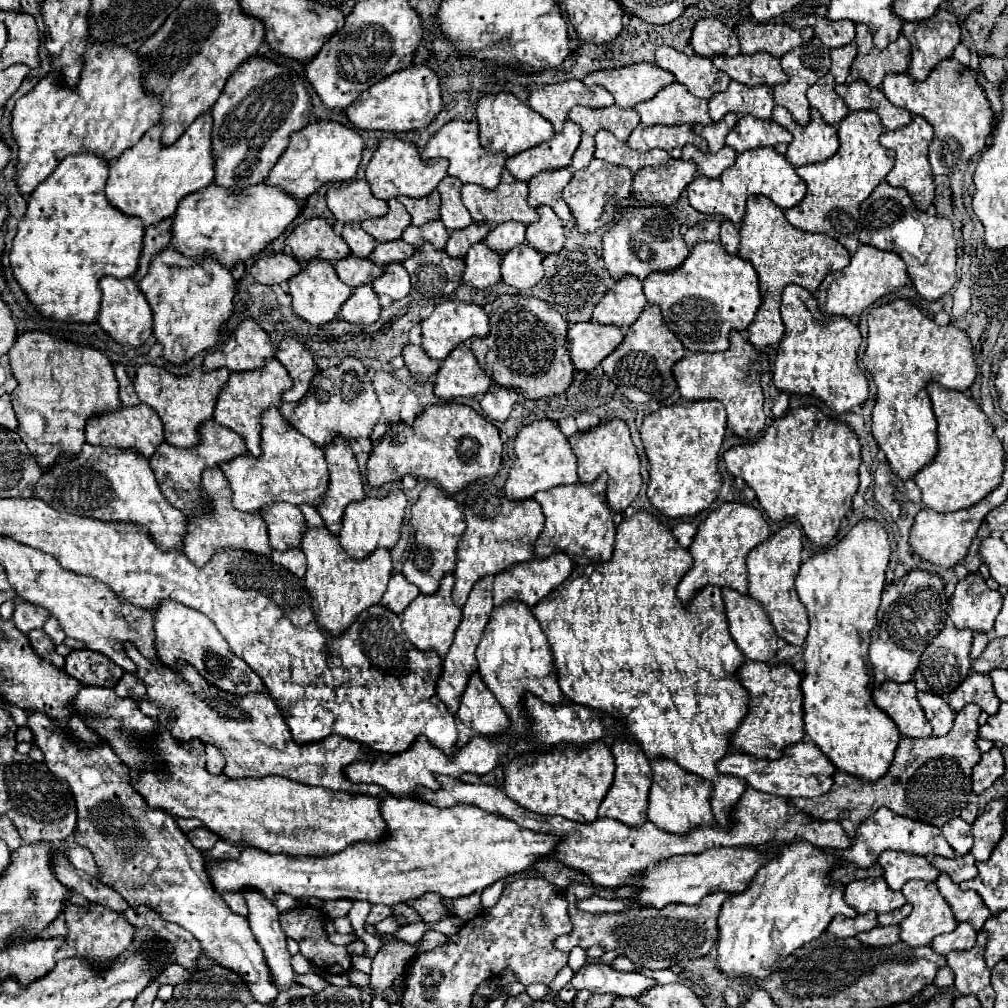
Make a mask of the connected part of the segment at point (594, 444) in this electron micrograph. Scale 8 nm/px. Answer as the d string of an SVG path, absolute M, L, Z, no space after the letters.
M610 420L604 422L590 432L578 432L570 440L572 452L578 458L578 476L580 482L592 484L602 472L608 474L608 490L606 490L606 500L612 512L624 512L632 500L636 498L640 486L642 486L642 476L640 476L640 458L636 454L636 446L630 440L630 430L626 422L622 420Z

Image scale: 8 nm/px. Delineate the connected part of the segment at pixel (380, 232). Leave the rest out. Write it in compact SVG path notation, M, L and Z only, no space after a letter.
M388 200L388 206L390 206L390 210L386 216L362 222L362 228L378 242L398 240L402 236L404 228L410 226L410 216L406 214L406 208L402 208L402 204L398 200Z

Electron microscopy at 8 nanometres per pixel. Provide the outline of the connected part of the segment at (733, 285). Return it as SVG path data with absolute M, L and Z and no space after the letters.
M716 242L696 244L678 270L652 272L644 280L644 294L650 304L660 306L666 326L690 352L724 352L730 344L730 332L744 332L762 304L752 264L726 254Z

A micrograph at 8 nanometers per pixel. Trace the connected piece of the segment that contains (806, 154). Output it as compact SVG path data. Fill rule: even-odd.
M776 106L772 114L772 122L784 126L794 136L794 140L788 144L786 160L796 168L804 164L824 162L838 152L840 142L838 142L836 128L826 124L818 110L812 110L810 124L802 128L794 122L788 110Z

